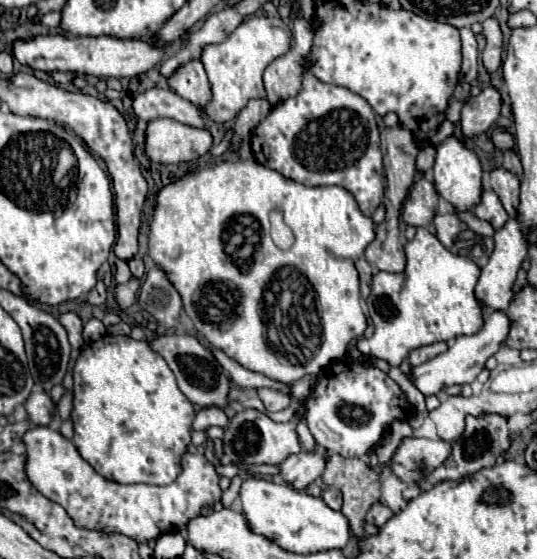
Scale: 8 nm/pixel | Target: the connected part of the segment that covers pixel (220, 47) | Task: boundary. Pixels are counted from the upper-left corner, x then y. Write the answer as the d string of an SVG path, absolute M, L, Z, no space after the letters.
M251 16L243 20L221 44L209 44L203 48L201 62L209 76L209 84L213 90L213 100L205 106L205 112L215 122L229 122L245 108L245 104L253 98L265 98L263 72L275 60L281 58L293 42L293 30L289 22L275 24L269 16Z

